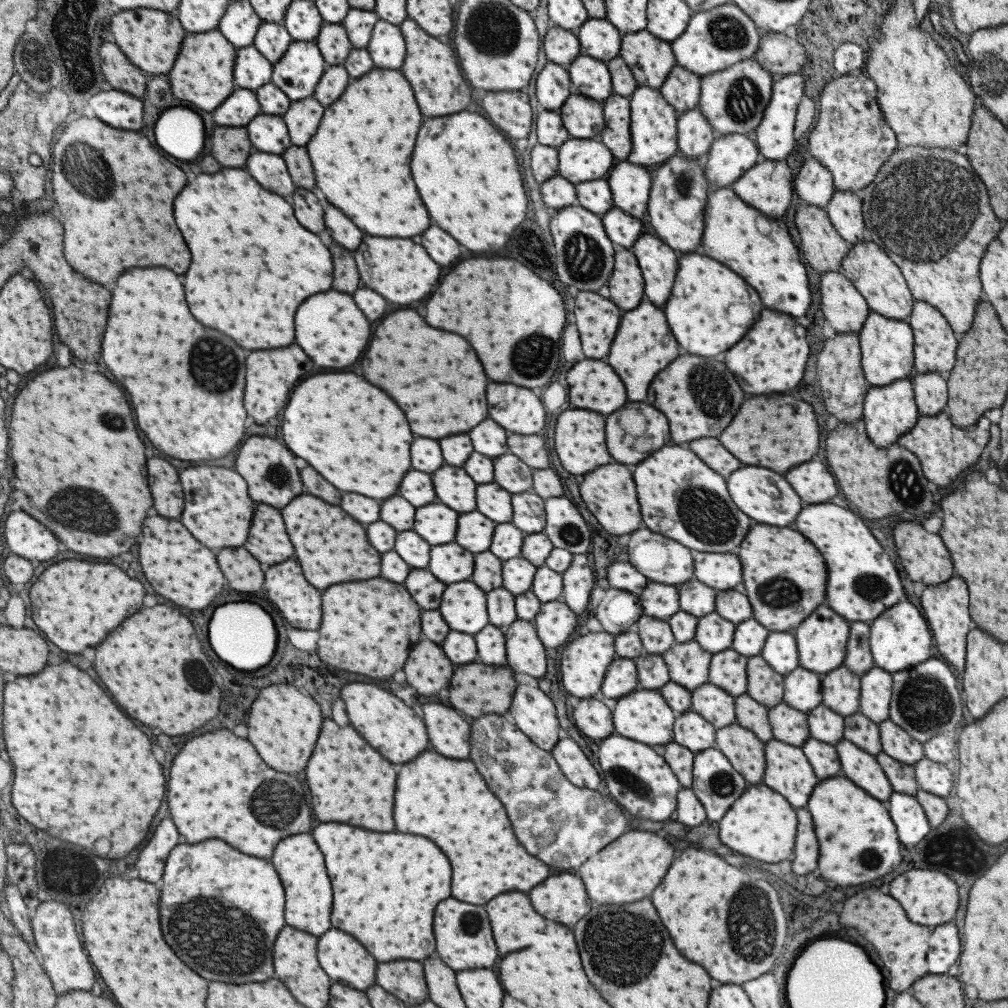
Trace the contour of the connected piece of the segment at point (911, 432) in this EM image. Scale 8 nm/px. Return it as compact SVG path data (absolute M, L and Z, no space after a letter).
M942 410L933 416L918 415L917 422L896 443L912 452L919 461L923 476L935 486L949 486L963 470L969 469L981 454L989 438L989 424L986 417L979 417L971 428L957 428Z

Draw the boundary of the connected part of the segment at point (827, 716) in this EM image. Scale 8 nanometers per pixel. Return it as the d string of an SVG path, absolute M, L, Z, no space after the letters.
M823 704L808 710L806 713L809 737L827 744L835 744L843 739L843 716L829 710Z

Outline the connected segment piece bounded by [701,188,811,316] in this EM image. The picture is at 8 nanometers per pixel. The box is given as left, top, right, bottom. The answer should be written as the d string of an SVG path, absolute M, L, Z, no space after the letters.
M721 188L717 192L709 192L705 214L703 214L703 238L701 250L705 256L729 266L733 272L743 276L749 286L753 286L761 298L761 302L771 308L785 312L789 316L803 316L809 302L811 292L807 284L807 276L803 264L799 262L799 254L789 234L781 230L775 220L765 218L755 208L743 204L733 190Z

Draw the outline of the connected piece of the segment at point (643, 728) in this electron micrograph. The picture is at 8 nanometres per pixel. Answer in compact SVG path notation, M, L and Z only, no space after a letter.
M637 688L635 691L631 691L631 694L627 693L615 702L611 718L613 718L613 728L619 736L625 736L629 740L637 740L637 742L649 746L664 745L672 741L671 728L675 716L671 712L672 710L658 690Z

